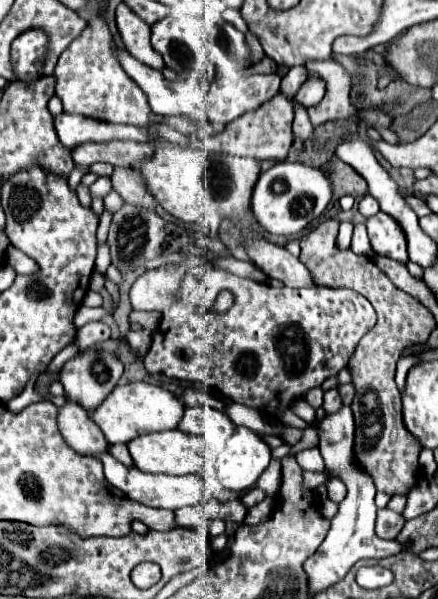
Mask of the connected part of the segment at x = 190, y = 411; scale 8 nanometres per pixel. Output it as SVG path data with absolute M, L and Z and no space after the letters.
M197 406L185 408L177 428L187 434L197 434L205 440L225 440L233 434L235 424L217 408Z

